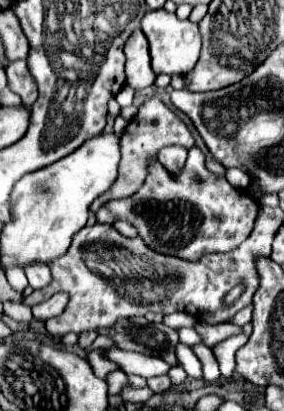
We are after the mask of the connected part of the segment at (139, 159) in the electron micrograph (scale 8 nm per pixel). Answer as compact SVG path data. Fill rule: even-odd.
M151 97L147 99L137 115L129 121L129 125L125 127L123 135L121 135L121 163L119 163L119 175L113 181L113 187L109 187L109 191L105 191L105 195L97 197L91 203L91 211L97 211L103 203L111 201L111 199L121 199L127 197L131 193L135 193L141 185L143 179L147 175L145 171L145 161L151 155L157 155L157 151L165 145L195 145L195 139L191 137L191 131L187 129L187 125L159 99L159 97Z

